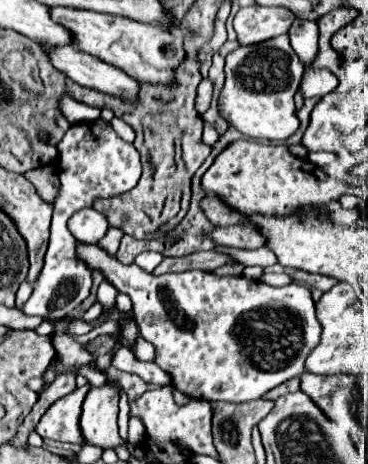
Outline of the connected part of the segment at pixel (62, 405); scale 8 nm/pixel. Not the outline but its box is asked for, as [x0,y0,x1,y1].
[35,384,89,444]

